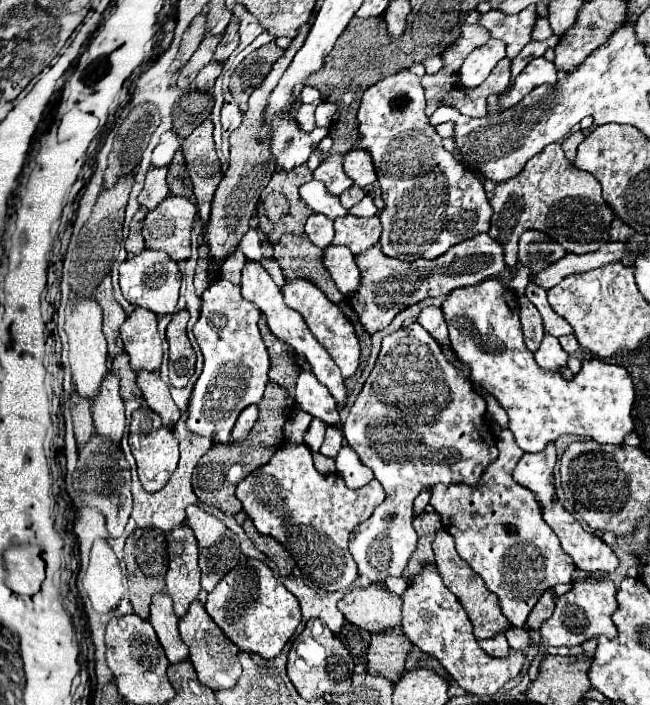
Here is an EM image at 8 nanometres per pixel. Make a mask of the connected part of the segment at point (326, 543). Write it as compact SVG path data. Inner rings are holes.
M287 443L287 445L279 447L279 451L271 457L269 463L265 463L259 469L255 469L253 473L249 473L245 477L245 481L241 481L237 485L235 495L243 503L243 511L253 519L257 531L263 533L263 535L271 535L279 543L283 543L285 549L297 561L299 569L303 571L303 577L313 581L315 585L319 585L325 591L347 589L357 579L355 559L347 551L349 533L359 523L369 519L373 509L377 505L381 505L383 499L385 499L383 487L379 485L377 479L369 481L361 489L349 489L345 485L345 481L337 473L331 473L331 475L317 473L315 467L313 467L313 453L311 453L311 449L307 449L307 445L297 445L297 443Z

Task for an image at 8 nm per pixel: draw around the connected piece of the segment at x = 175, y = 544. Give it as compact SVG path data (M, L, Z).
M187 525L173 529L167 535L169 551L169 571L165 575L167 595L173 599L173 609L177 617L183 617L193 601L197 601L199 585L199 565L197 565L197 541Z

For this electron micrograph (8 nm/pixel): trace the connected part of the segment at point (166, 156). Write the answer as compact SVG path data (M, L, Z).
M167 131L161 135L161 141L159 145L153 149L153 155L151 155L151 163L155 167L165 167L171 163L175 151L181 147L181 141L177 139L177 135L173 131Z

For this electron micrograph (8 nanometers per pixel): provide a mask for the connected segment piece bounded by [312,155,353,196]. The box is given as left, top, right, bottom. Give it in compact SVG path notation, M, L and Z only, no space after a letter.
M331 155L321 161L321 165L313 171L313 179L325 182L333 195L340 196L343 191L353 185L353 181L343 171L343 155Z

